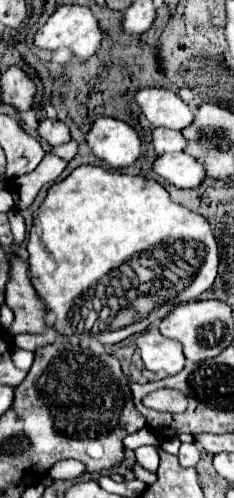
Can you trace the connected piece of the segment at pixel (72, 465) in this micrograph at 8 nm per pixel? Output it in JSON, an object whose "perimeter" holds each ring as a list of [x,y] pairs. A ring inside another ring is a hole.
{"perimeter":[[[68,459],[68,461],[58,461],[50,471],[48,475],[52,479],[76,479],[76,477],[82,477],[86,473],[86,467],[84,463],[76,461],[76,459]]]}

